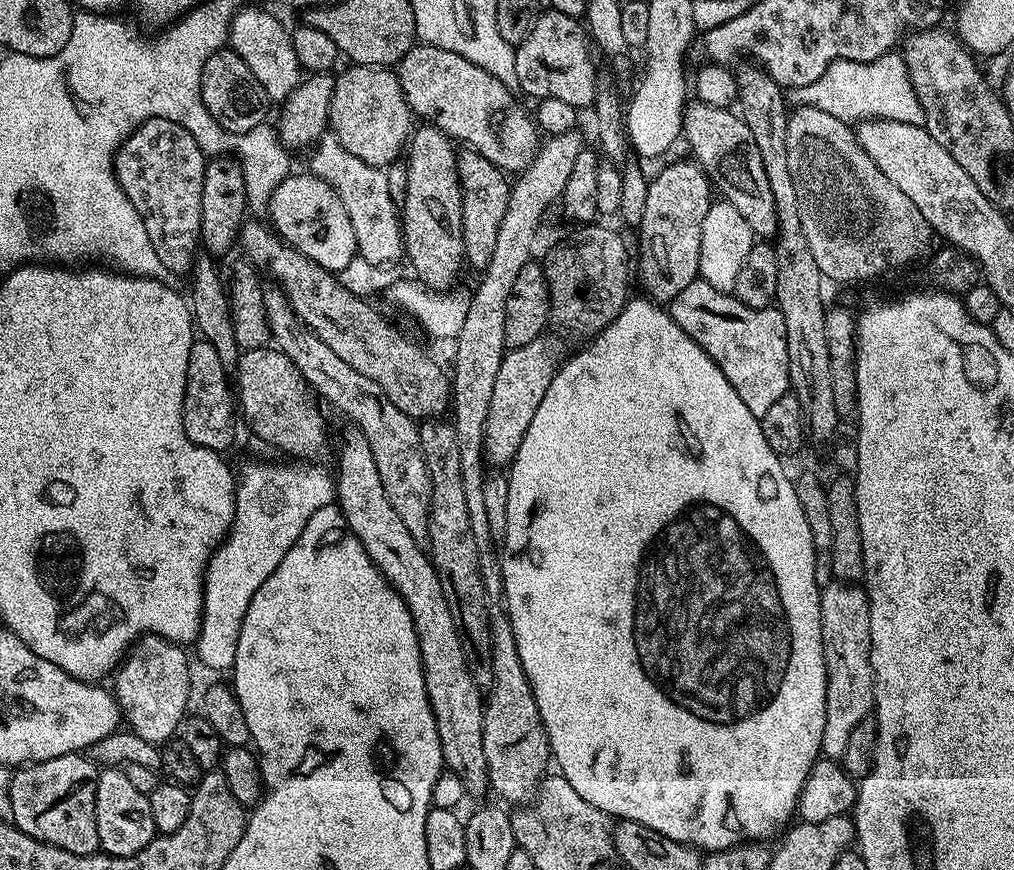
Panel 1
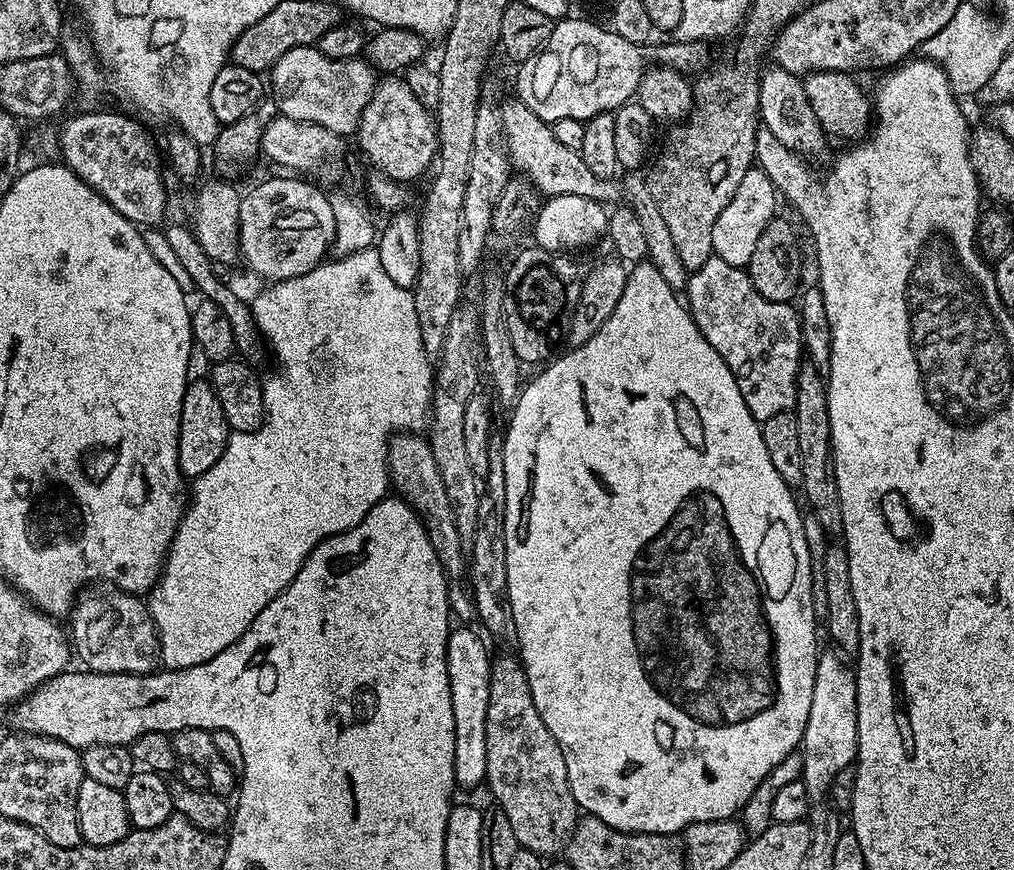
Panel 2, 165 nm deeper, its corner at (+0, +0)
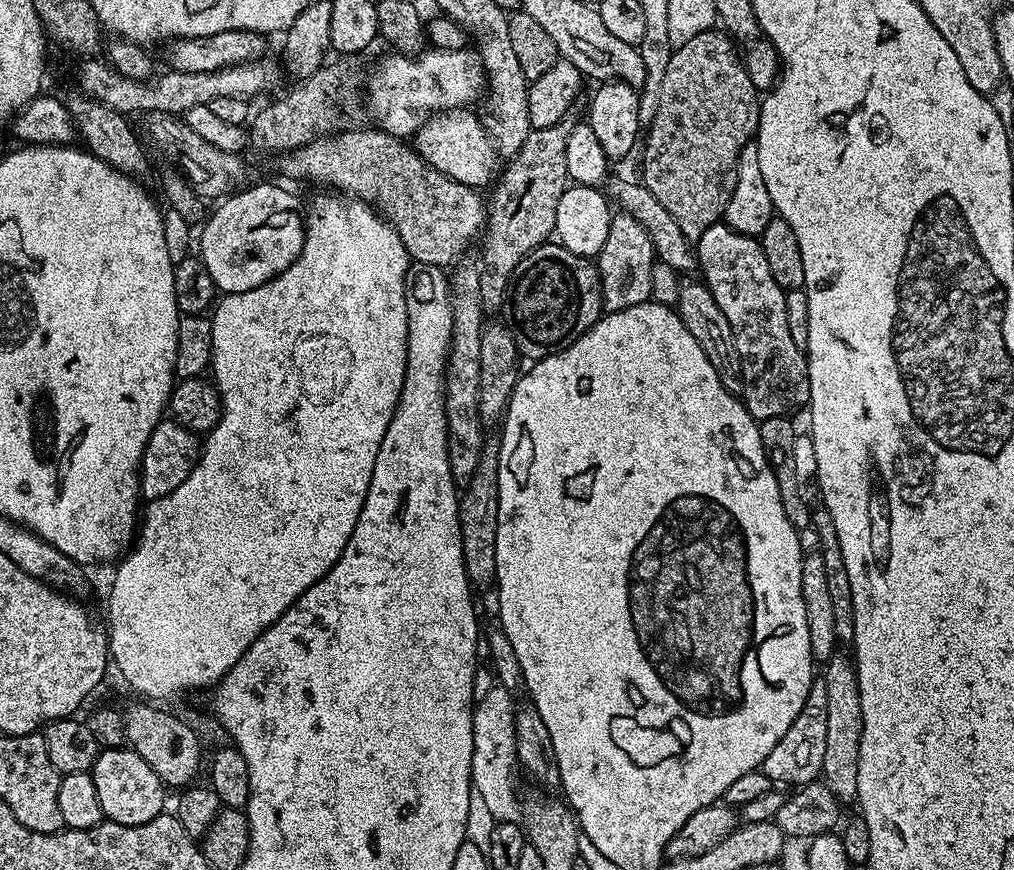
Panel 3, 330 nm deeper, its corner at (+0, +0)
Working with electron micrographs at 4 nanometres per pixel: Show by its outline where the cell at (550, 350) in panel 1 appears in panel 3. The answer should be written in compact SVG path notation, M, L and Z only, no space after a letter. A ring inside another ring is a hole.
M617 211L609 224L609 233L598 255L600 302L605 313L638 306L652 299L651 271L658 260L650 234L629 212Z

